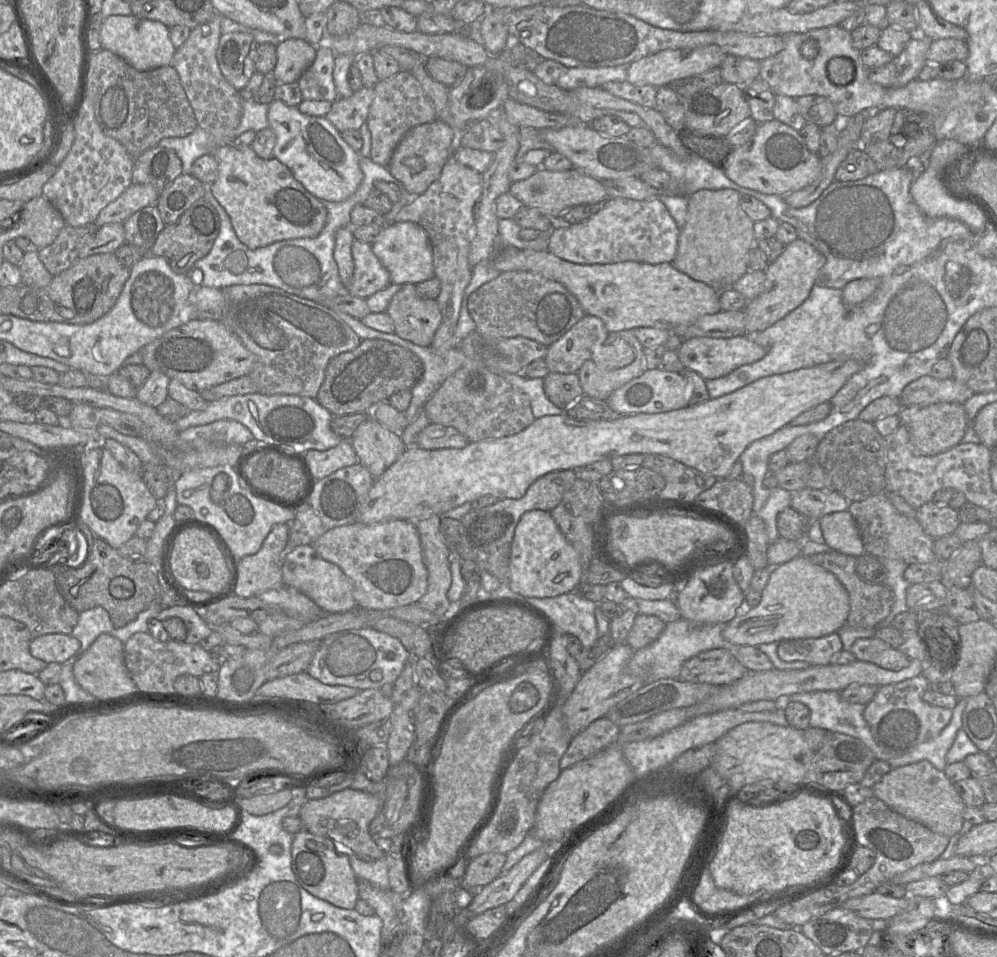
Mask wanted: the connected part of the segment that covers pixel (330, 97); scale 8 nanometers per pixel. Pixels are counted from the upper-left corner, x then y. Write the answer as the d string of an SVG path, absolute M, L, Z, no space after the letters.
M326 43L318 45L316 52L315 60L297 81L302 99L333 103L338 99L333 80L336 55Z

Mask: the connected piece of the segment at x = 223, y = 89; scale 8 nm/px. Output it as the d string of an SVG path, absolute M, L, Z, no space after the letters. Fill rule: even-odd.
M215 12L206 23L191 29L188 39L176 49L170 65L180 77L181 85L193 109L197 125L224 142L232 145L242 117L242 98L223 76L219 68L216 51L221 33L221 21L224 16Z

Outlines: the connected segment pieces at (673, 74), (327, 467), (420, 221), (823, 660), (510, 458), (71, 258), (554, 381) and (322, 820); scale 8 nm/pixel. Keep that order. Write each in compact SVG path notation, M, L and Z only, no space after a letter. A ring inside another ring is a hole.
M707 45L694 49L666 49L642 57L627 65L627 80L636 86L652 85L667 87L671 82L699 75L714 67L719 67L727 54L717 45Z
M342 439L333 448L324 451L309 450L303 455L315 483L338 469L358 463L358 457L350 439Z
M451 157L446 161L441 174L427 190L412 198L397 213L395 222L414 222L427 233L433 253L435 276L441 283L436 298L442 314L442 323L435 333L431 347L445 355L454 347L454 331L459 319L464 291L472 278L468 255L471 230L474 225L474 207L482 195L482 175Z
M837 632L817 638L783 640L779 642L777 653L787 662L805 661L811 666L830 664L831 657L843 649Z
M855 359L833 360L804 365L793 371L760 378L734 392L698 405L686 405L668 412L622 415L616 420L575 420L565 413L546 415L521 432L495 440L469 443L464 448L425 450L407 446L402 456L374 480L360 508L358 521L373 524L386 520L418 522L432 515L440 515L465 502L492 495L498 499L520 499L539 477L554 471L578 471L601 460L611 460L626 454L660 454L717 479L727 477L732 465L752 442L773 434L789 425L801 413L828 402L861 369Z
M94 224L82 227L66 225L52 244L42 249L38 249L39 259L53 277L59 275L78 259L80 250L94 237L98 228L100 227L96 227Z
M549 372L543 379L543 389L547 398L562 410L584 395L577 373Z
M346 788L320 799L309 799L301 807L298 817L303 829L329 839L336 850L348 856L357 856L366 861L384 857L369 833L369 825L383 807L383 800L376 795Z

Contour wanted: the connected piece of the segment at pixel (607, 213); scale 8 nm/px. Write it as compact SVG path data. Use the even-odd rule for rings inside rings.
M608 198L602 208L577 224L557 224L549 232L548 250L569 262L591 265L637 261L672 263L678 248L680 229L659 198L633 200Z

